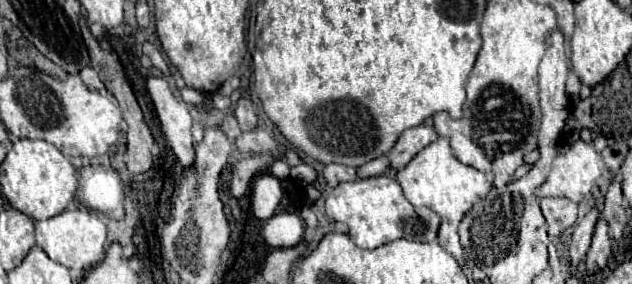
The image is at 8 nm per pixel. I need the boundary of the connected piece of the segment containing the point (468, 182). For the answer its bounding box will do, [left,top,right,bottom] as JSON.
[397,138,491,266]

